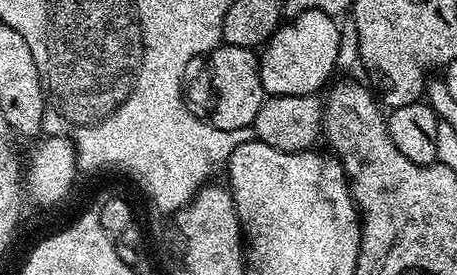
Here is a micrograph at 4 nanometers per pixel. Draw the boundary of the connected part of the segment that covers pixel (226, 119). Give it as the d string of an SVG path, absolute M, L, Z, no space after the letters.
M220 44L211 51L211 115L209 121L212 126L222 130L238 132L254 127L257 112L261 112L261 104L265 91L261 84L259 71L260 55L249 48L237 48Z

